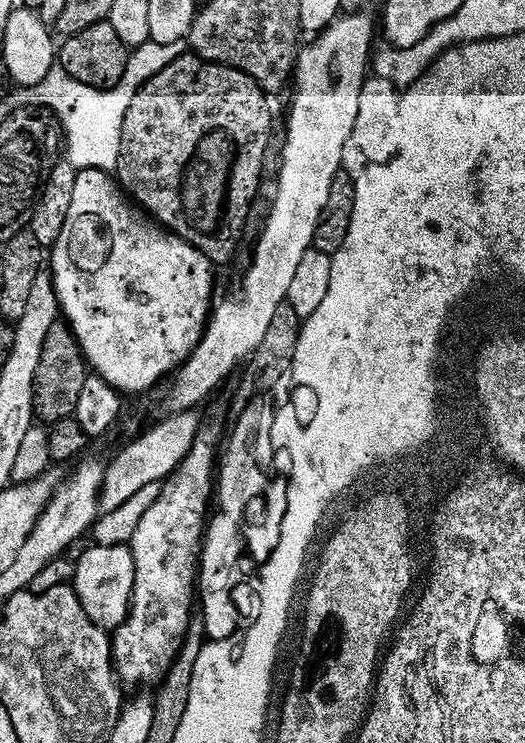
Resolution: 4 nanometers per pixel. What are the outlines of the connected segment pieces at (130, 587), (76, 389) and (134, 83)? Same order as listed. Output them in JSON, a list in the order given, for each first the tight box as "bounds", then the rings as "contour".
[{"bounds":[74,544,134,630],"contour":[[[96,544],[80,556],[76,564],[74,587],[86,614],[95,624],[105,630],[115,630],[128,621],[134,594],[134,554],[131,547],[102,546]]]},{"bounds":[34,322,90,426],"contour":[[[57,322],[50,326],[50,334],[46,334],[46,346],[42,346],[42,358],[38,362],[38,374],[34,382],[34,402],[36,403],[35,415],[40,416],[45,425],[51,426],[60,420],[73,419],[78,410],[78,402],[81,401],[82,390],[90,375],[90,365],[84,356],[82,346],[78,338],[72,333],[72,328],[66,322]]]},{"bounds":[32,41,184,171],"contour":[[[148,41],[142,47],[133,49],[123,79],[111,90],[94,89],[82,84],[68,76],[59,66],[53,67],[43,82],[35,86],[32,90],[36,100],[34,102],[39,107],[50,109],[59,118],[66,141],[67,161],[75,166],[77,171],[115,171],[118,158],[121,157],[122,128],[134,94],[154,74],[160,73],[170,62],[176,61],[183,54],[184,48],[181,43],[162,45]]]}]

